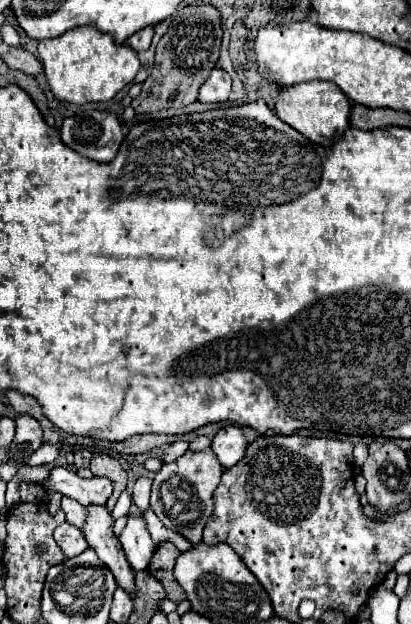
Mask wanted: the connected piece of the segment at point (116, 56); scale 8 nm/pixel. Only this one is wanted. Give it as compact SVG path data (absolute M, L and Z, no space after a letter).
M91 26L73 28L59 38L41 40L37 54L43 62L53 96L73 104L111 100L125 84L133 82L139 72L135 50L131 50L127 44L115 44L109 34L103 34Z

